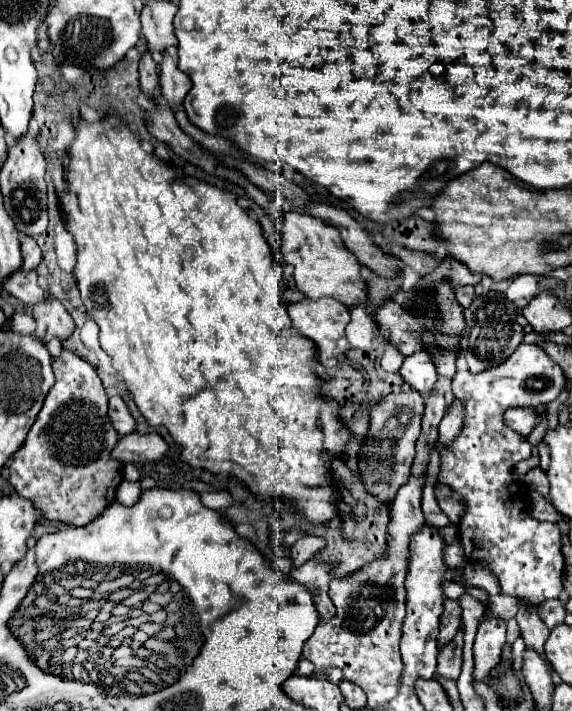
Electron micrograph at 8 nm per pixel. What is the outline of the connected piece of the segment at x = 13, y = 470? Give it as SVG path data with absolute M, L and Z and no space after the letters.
M62 349L52 365L56 383L50 389L44 407L36 423L32 425L22 449L16 451L12 457L8 481L14 485L18 495L30 499L46 519L82 527L102 515L102 511L114 501L116 487L124 479L122 463L110 459L110 449L114 449L118 433L112 429L112 423L108 419L108 395L94 367L68 349Z

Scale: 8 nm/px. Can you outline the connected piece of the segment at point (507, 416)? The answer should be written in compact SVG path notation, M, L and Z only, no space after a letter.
M510 407L504 411L504 423L526 437L534 429L534 411L530 407Z

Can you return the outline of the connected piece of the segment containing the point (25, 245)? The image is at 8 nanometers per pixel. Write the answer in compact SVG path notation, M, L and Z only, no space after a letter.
M22 237L22 257L24 257L24 269L26 271L36 269L36 265L40 263L42 253L40 253L40 247L38 247L34 237Z

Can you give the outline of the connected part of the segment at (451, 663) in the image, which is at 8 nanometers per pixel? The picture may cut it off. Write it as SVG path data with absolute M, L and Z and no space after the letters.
M460 629L450 643L440 647L438 669L436 669L438 675L458 679L462 669L462 647L464 647L464 629Z

